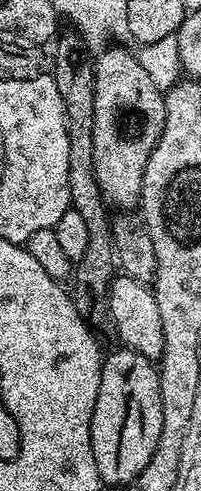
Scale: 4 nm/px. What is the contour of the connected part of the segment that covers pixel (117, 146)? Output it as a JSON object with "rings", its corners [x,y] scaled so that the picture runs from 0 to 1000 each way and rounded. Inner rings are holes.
{"rings":[[[537,96],[473,118],[468,356],[522,411],[577,430],[657,430],[697,415],[726,332],[826,251],[816,189],[637,96]]]}

